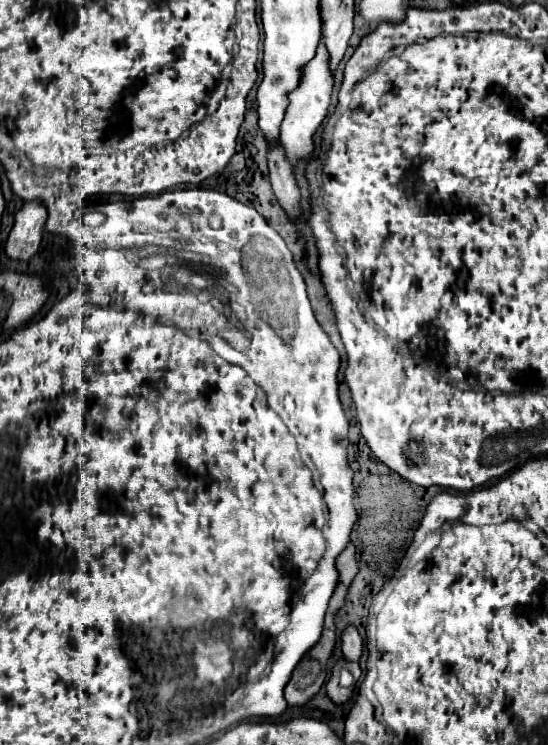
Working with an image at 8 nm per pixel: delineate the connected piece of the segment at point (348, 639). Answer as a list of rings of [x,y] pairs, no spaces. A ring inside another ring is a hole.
[[[348,627],[342,635],[342,653],[344,653],[344,659],[346,661],[360,661],[362,657],[362,649],[364,649],[364,643],[362,643],[362,637],[358,635],[356,627]]]

